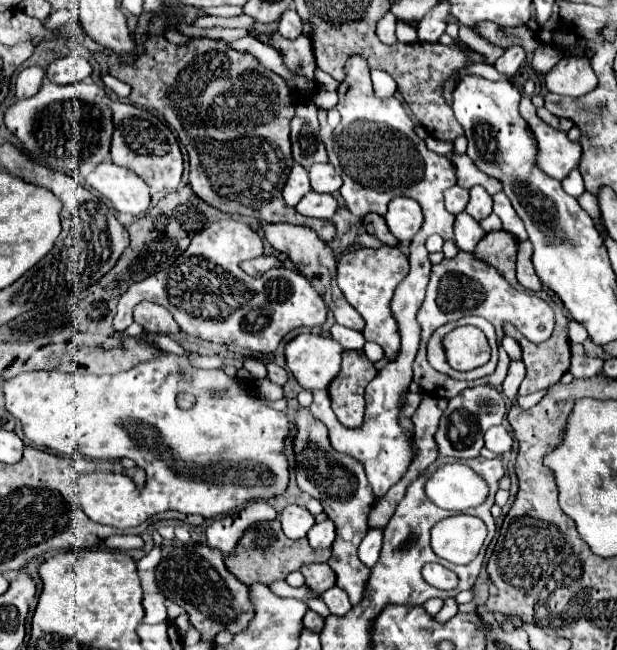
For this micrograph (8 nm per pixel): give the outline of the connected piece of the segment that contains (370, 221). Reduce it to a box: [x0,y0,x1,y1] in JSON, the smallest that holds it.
[362,213,398,245]

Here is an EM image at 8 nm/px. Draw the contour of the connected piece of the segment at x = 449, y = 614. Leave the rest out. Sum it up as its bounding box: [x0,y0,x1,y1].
[434,599,458,623]

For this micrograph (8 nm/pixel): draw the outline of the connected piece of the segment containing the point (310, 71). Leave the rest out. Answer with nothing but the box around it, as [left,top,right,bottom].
[260,33,314,79]

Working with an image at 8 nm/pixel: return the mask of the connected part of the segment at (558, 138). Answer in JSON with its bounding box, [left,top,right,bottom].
[520,95,582,181]

